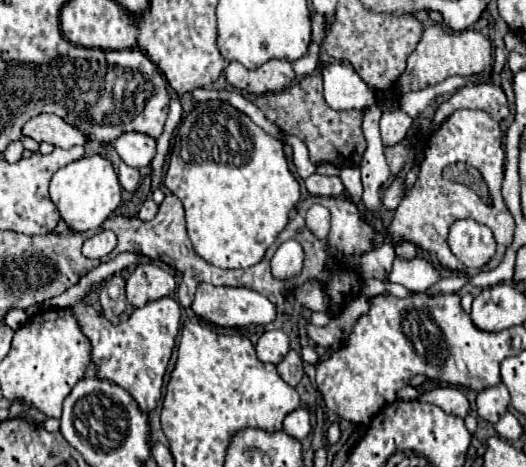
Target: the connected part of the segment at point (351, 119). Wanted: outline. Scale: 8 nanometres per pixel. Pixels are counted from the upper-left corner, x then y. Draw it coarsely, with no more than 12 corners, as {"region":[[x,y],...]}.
{"region":[[321,75],[259,95],[271,123],[307,145],[311,163],[357,167],[363,110],[335,113]]}

